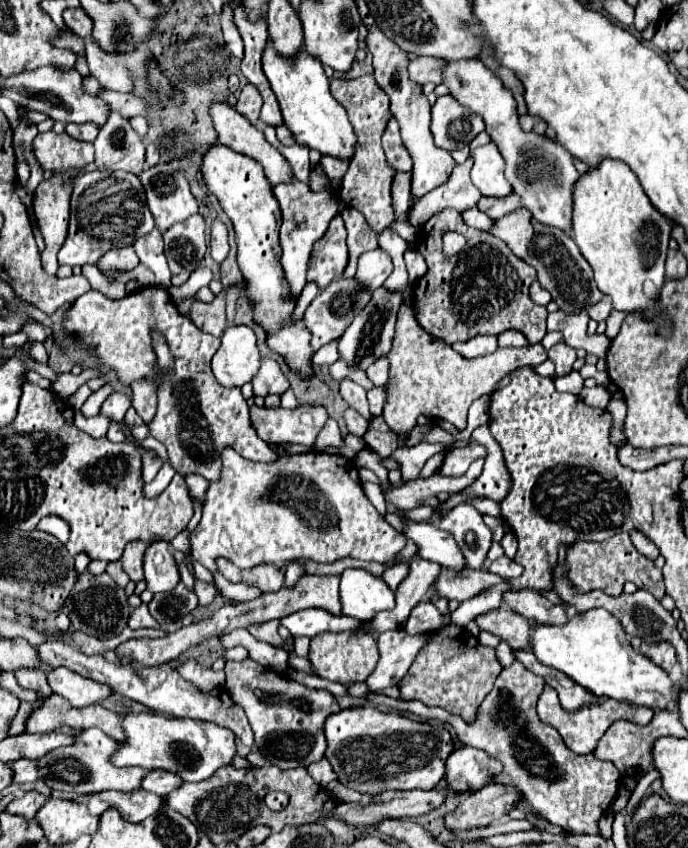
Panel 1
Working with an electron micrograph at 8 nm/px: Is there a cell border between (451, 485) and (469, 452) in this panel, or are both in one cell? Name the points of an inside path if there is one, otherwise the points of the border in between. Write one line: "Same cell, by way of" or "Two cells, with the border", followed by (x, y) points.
Two cells, with the border (436, 473), (444, 477), (461, 477), (462, 475), (465, 475), (467, 473), (468, 467), (477, 458), (481, 456)

